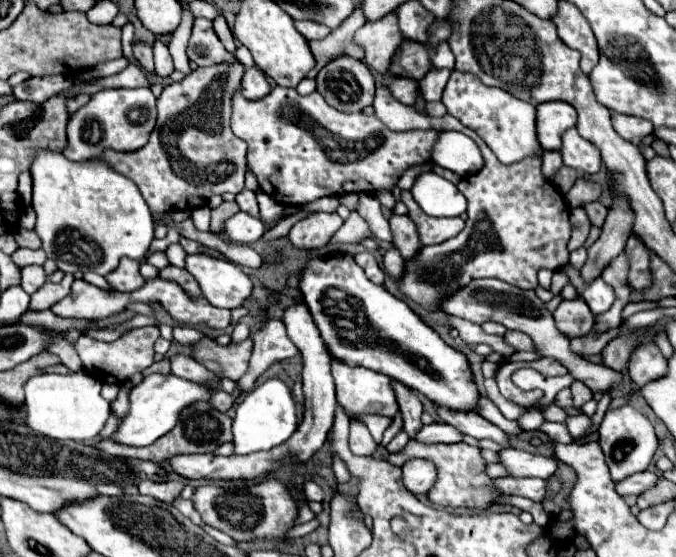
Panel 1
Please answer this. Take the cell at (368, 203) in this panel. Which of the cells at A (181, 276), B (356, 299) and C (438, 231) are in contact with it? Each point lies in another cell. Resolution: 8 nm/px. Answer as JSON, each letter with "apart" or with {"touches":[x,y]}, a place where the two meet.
{"A":"apart","B":"apart","C":"apart"}

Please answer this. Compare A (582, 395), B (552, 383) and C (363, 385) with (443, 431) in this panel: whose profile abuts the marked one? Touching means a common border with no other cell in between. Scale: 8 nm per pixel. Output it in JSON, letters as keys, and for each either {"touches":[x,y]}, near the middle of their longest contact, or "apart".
{"A":"apart","B":"apart","C":"apart"}

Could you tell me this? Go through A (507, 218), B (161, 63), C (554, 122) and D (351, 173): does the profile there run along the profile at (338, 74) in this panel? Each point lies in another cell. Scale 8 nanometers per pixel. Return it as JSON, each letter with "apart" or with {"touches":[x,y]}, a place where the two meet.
{"A":{"touches":[373,96]},"B":"apart","C":"apart","D":{"touches":[333,106]}}

